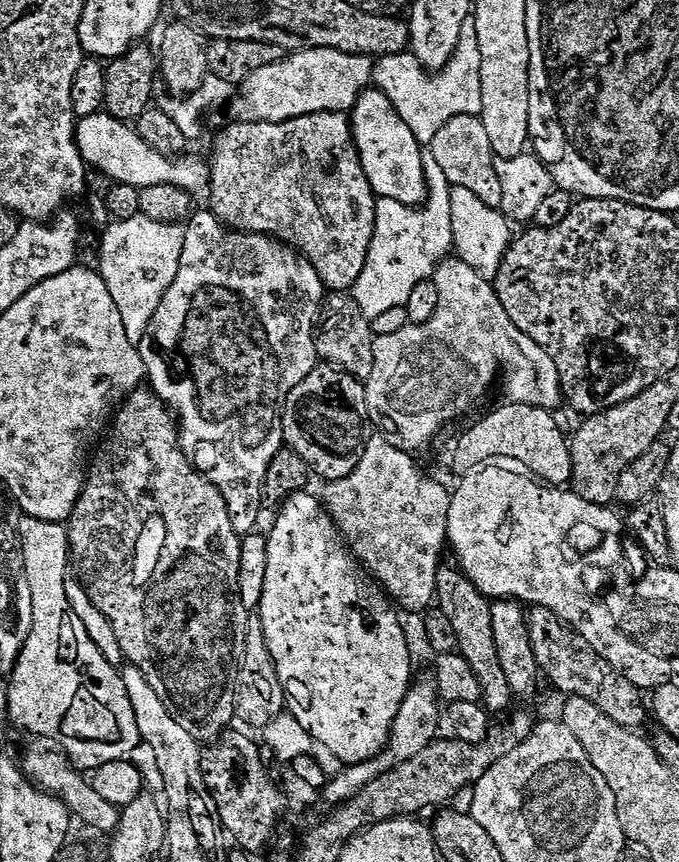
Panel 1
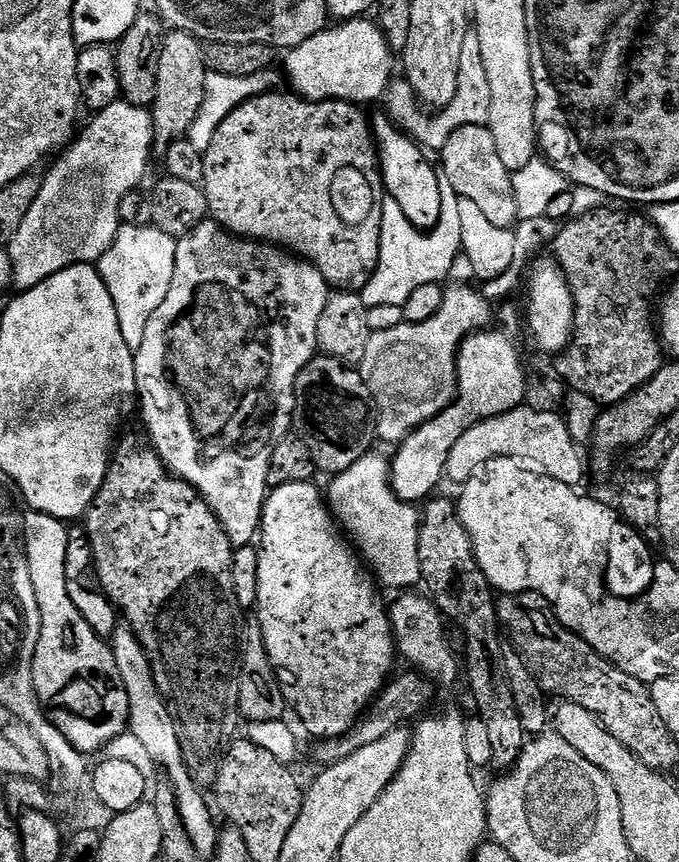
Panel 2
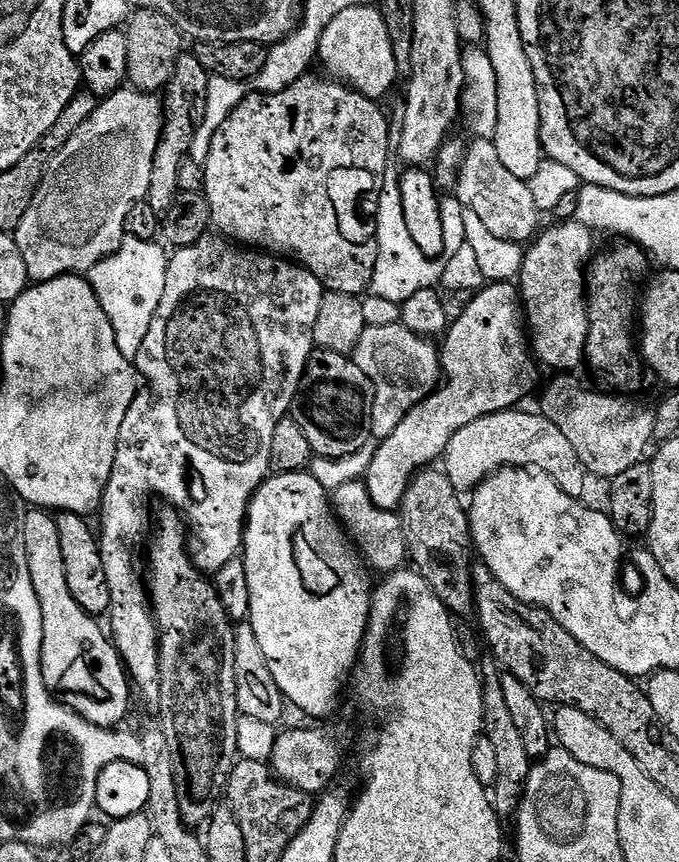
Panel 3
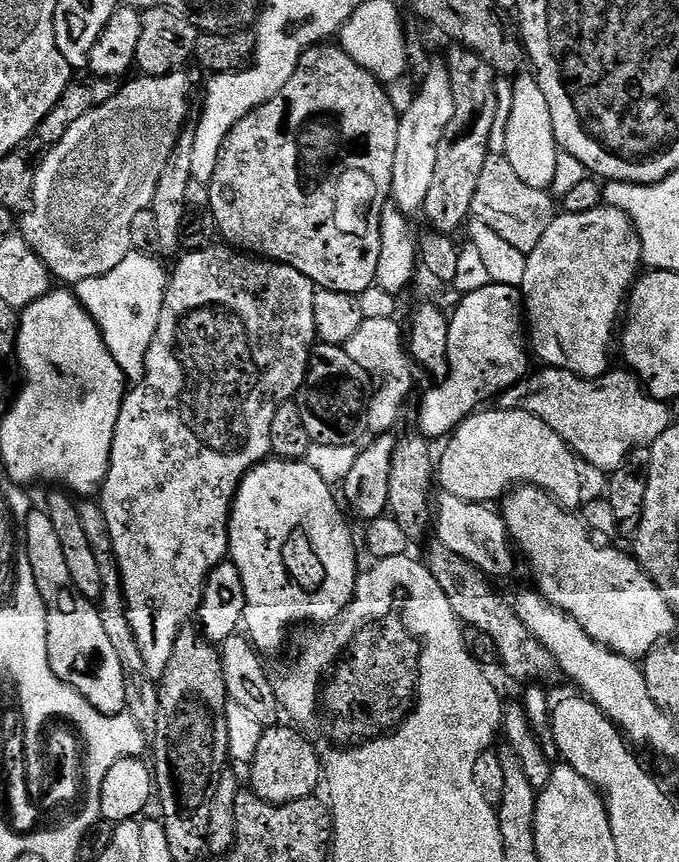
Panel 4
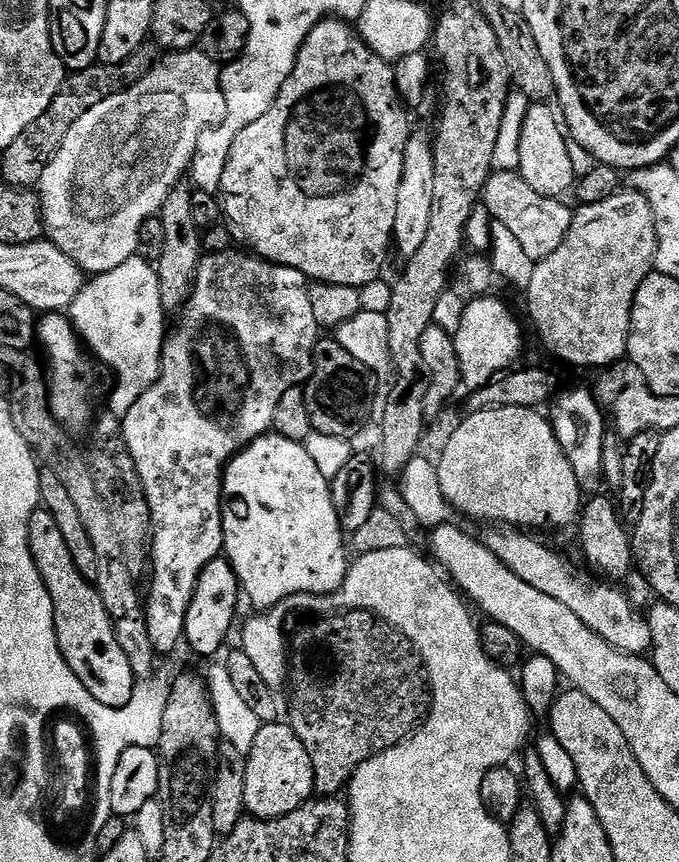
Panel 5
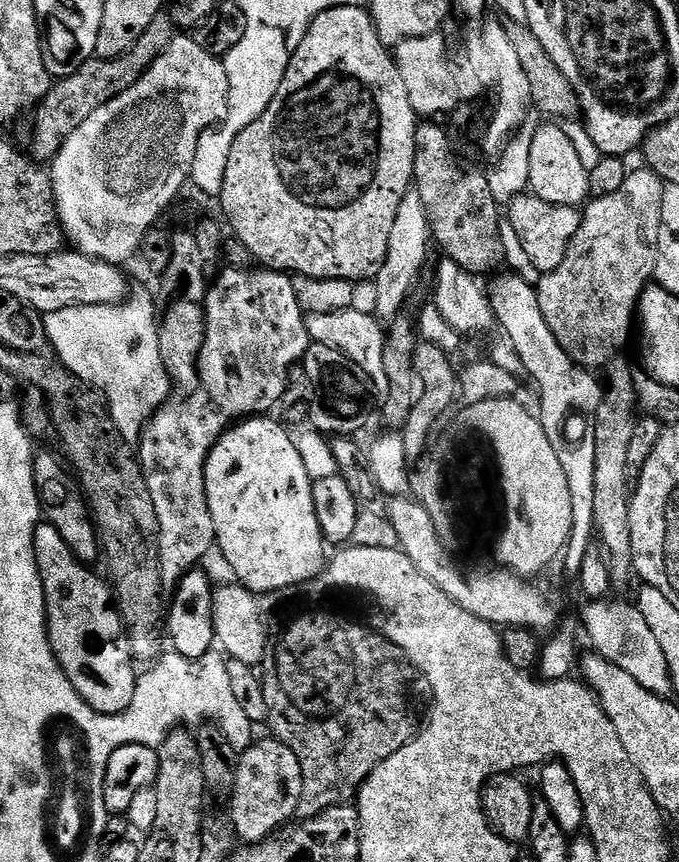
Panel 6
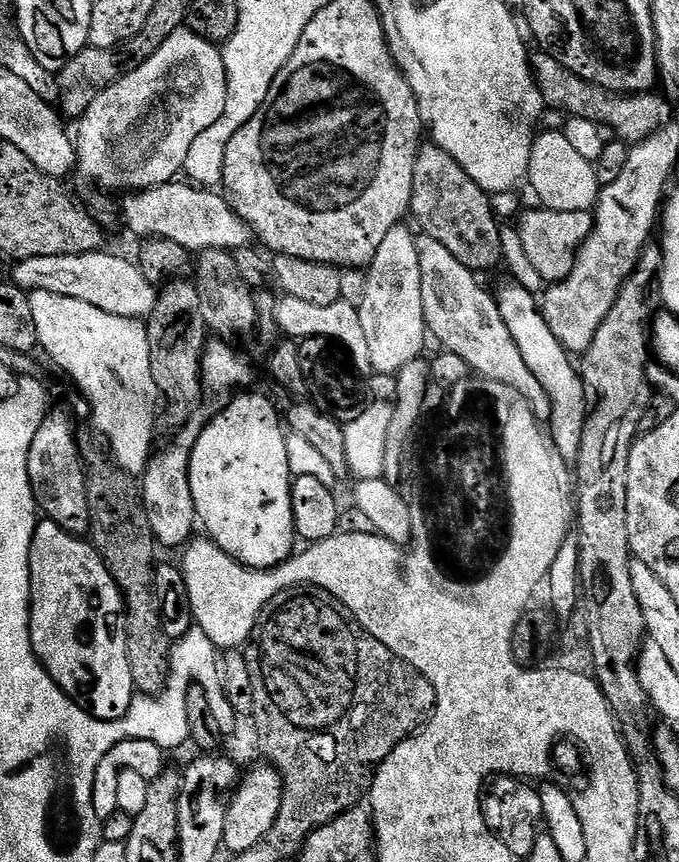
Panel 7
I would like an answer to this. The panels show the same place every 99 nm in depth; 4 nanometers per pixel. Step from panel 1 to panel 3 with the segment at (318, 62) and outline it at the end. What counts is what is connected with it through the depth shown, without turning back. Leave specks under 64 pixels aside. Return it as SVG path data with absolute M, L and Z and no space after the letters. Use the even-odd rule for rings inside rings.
M364 2L350 10L342 10L342 14L326 26L320 39L318 60L324 63L323 71L331 79L347 84L355 92L377 102L383 101L383 96L398 83L394 46L390 42L390 30L386 30L384 15L379 7L367 8Z

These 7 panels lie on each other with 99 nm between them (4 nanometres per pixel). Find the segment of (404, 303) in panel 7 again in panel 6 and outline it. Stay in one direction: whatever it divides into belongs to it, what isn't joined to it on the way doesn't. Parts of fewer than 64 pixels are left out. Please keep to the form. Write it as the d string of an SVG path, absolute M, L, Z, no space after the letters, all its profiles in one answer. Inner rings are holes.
M410 190L404 196L402 204L398 208L396 221L390 229L390 242L386 250L386 262L378 270L375 282L378 286L378 306L375 315L381 321L391 322L401 315L400 307L408 300L416 279L420 276L420 270L428 258L428 244L430 245L430 229L426 210L422 206L421 196L414 190Z

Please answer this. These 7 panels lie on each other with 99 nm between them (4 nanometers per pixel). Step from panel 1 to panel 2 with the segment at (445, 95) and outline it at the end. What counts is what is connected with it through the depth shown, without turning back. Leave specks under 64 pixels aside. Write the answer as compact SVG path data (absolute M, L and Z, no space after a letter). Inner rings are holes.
M470 28L463 42L463 62L459 72L459 90L455 92L454 101L441 109L437 114L429 115L418 103L407 79L396 78L389 84L387 92L382 97L387 115L403 131L407 132L417 144L425 149L439 150L444 148L451 134L462 126L482 125L486 126L490 114L490 84L487 81L485 66L482 64L481 46L475 29Z

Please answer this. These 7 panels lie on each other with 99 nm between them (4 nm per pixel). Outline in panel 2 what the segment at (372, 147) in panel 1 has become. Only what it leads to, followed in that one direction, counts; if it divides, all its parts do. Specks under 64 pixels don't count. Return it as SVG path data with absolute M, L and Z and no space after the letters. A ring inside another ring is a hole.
M373 115L370 127L378 149L380 179L384 182L385 193L391 200L398 202L398 206L402 206L402 214L406 214L406 218L414 227L421 230L435 228L436 223L440 221L442 206L446 203L446 188L434 164L432 169L431 162L424 157L425 149L407 132L397 127L387 115Z

